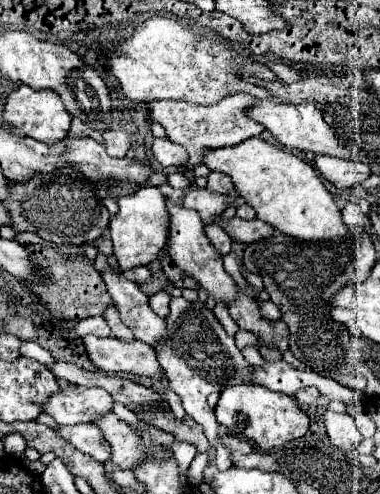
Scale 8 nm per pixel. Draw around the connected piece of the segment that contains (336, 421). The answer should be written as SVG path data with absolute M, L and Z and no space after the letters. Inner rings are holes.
M326 412L324 414L324 426L326 426L326 432L330 436L330 442L336 448L354 450L362 442L362 434L358 432L356 422L348 412L346 414Z

